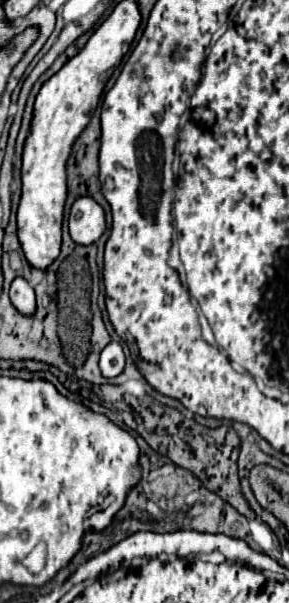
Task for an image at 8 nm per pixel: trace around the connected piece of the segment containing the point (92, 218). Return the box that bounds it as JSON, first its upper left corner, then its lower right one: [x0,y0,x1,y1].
[69,196,107,244]

